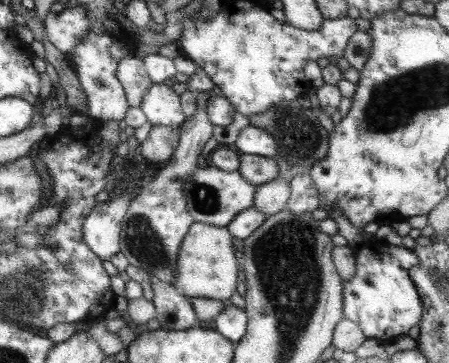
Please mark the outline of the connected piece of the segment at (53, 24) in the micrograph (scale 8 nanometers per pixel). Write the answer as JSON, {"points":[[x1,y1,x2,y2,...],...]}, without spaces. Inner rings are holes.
{"points":[[81,6,67,7,60,13,47,11,42,22,45,38,53,44,65,58,72,60,73,47,89,33,89,20,87,10]]}

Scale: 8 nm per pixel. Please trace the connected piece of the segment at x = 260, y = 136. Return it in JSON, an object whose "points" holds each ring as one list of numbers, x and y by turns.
{"points":[[250,125,239,130,234,145,240,153,245,155,263,156,274,160,278,158,276,142,273,138,260,128]]}

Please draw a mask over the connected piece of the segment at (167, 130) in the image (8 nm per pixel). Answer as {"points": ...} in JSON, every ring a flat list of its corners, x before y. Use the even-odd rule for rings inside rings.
{"points":[[151,126,139,148,141,156,150,162,169,160,178,146,179,134,179,127]]}

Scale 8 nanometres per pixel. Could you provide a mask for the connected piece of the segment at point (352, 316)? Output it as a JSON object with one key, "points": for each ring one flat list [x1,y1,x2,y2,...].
{"points":[[368,244,360,245,355,251,355,273,351,279,343,281,343,316,357,324,366,338,377,338,383,344,407,335,407,330,418,324,423,312,419,294,407,275,409,267,417,263,417,256,404,246,386,245,383,250,376,250]]}

